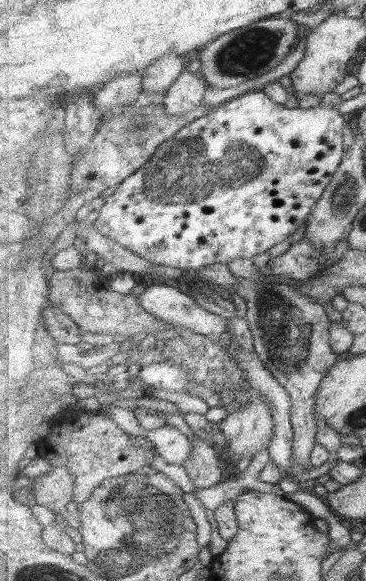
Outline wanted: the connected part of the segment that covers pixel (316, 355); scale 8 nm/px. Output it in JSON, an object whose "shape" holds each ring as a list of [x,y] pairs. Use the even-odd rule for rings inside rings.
{"shape":[[[273,258],[265,266],[257,266],[262,282],[238,278],[234,288],[247,304],[245,317],[252,327],[255,352],[292,398],[292,424],[295,430],[295,466],[292,472],[301,475],[312,467],[311,451],[317,445],[318,418],[315,402],[319,386],[329,374],[329,369],[342,356],[333,351],[330,336],[332,322],[323,304],[301,293],[298,286],[286,284],[287,279],[275,277],[272,273],[272,260]]]}

